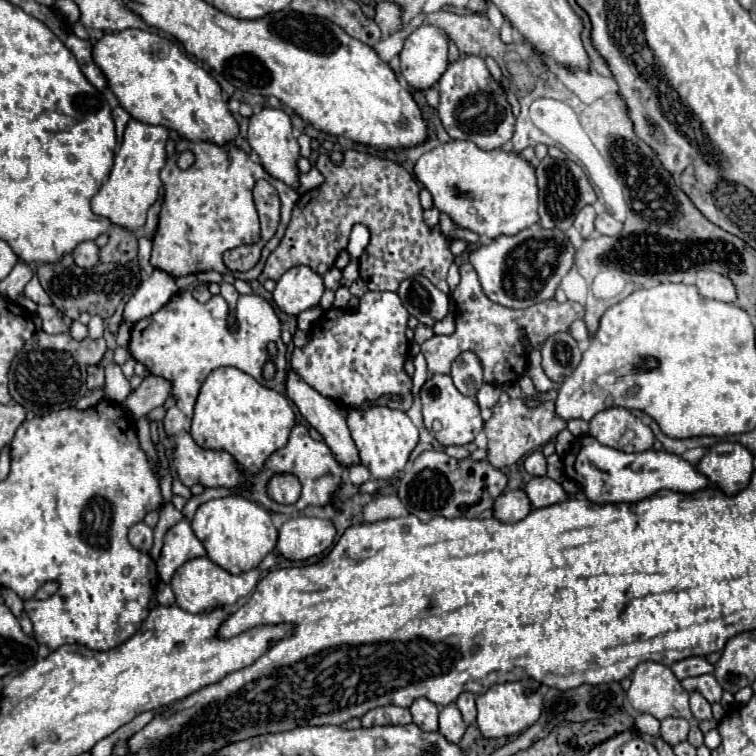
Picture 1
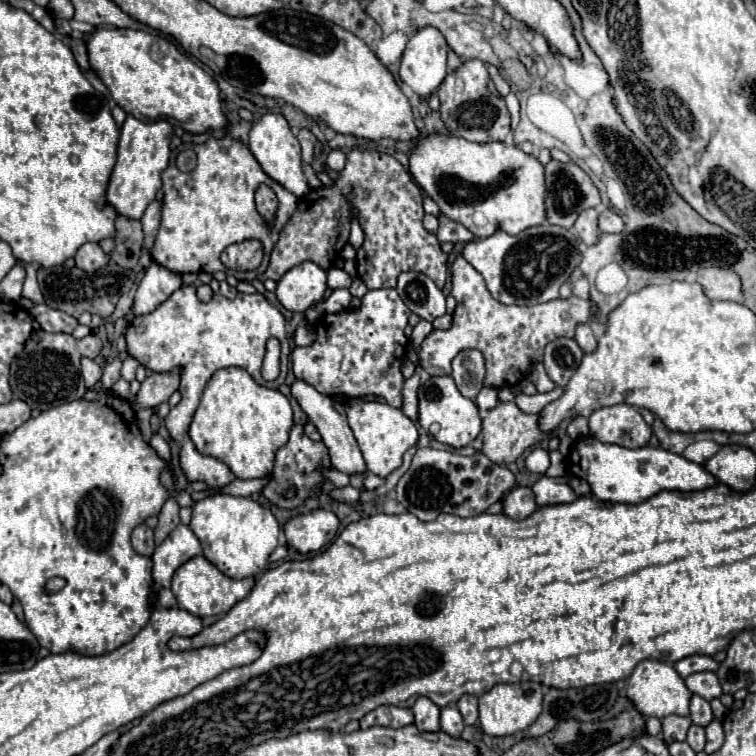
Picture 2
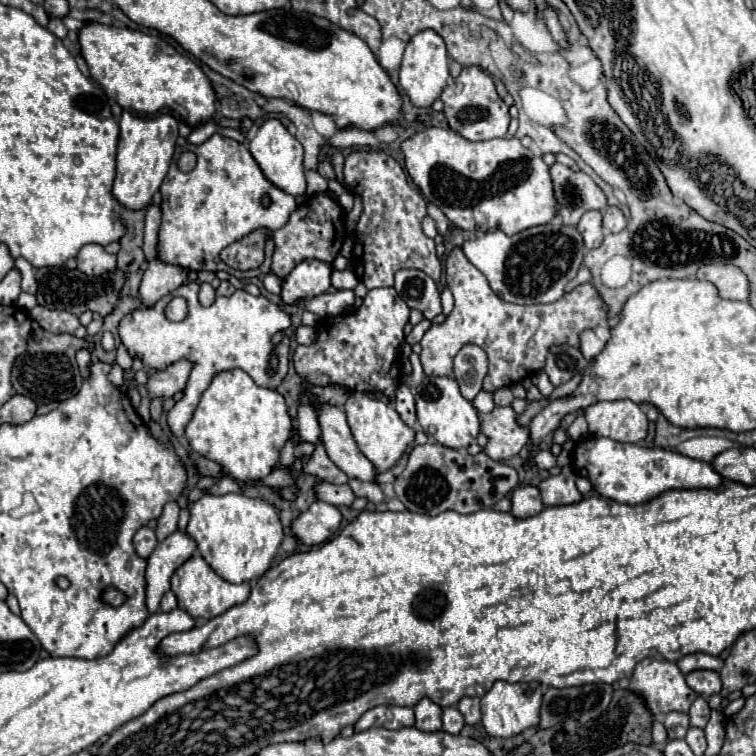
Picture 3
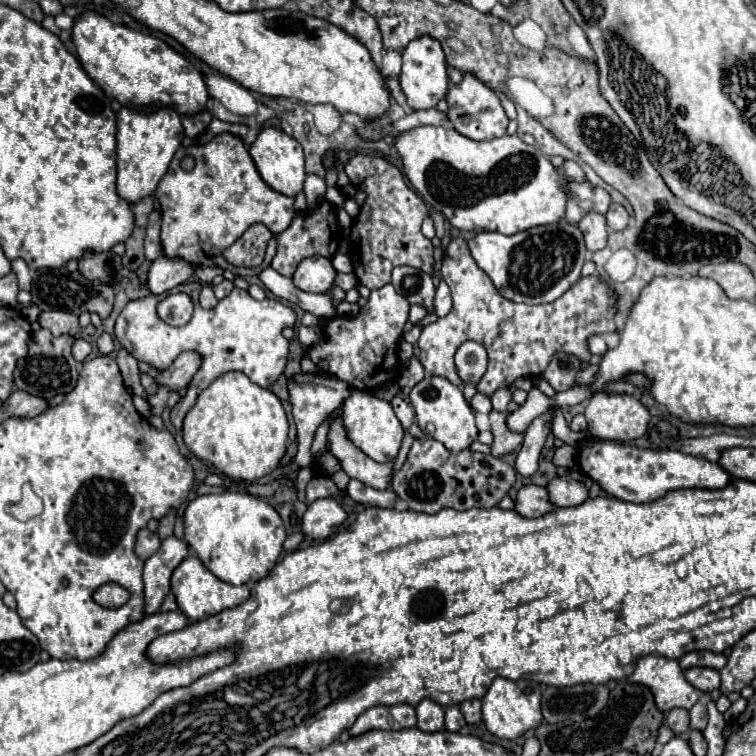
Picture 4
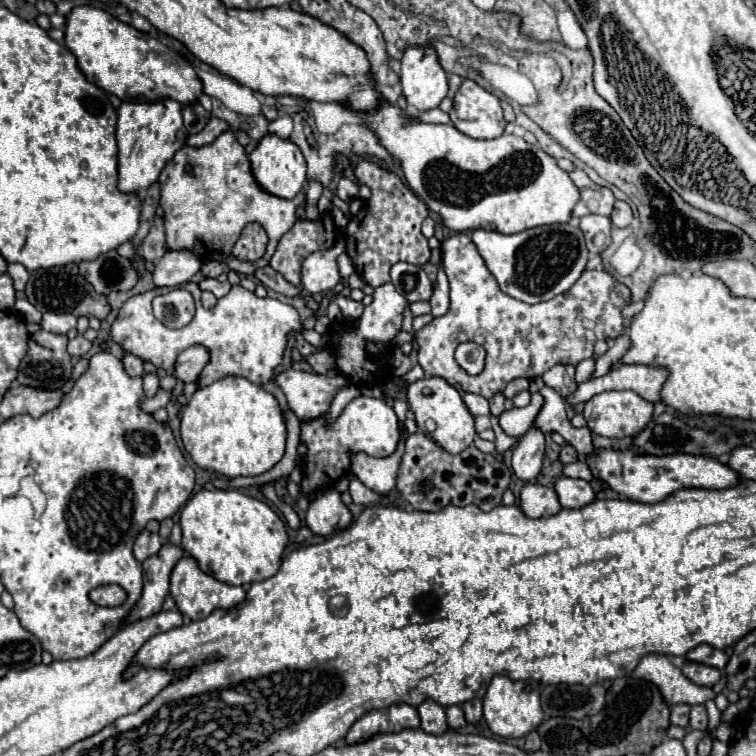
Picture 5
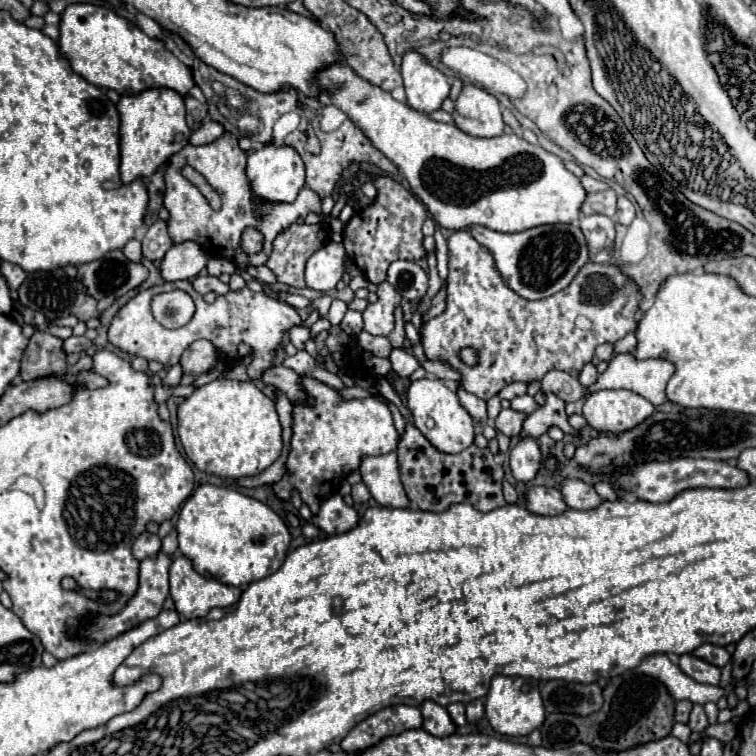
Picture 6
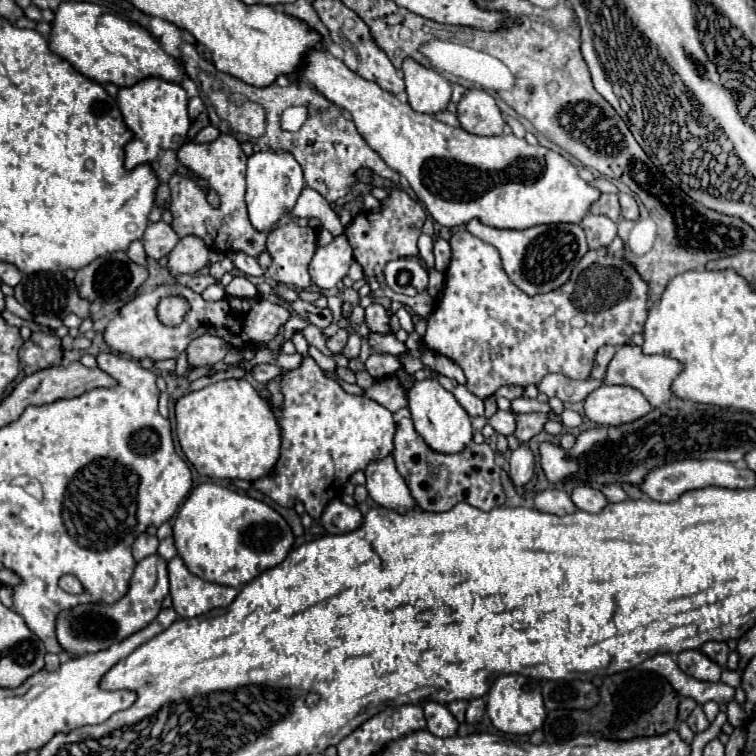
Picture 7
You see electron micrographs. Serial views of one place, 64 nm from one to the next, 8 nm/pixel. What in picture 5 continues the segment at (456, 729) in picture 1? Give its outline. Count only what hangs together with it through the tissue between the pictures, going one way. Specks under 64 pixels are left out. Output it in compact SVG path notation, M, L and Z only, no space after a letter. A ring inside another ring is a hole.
M448 706L448 708L446 708L446 716L448 716L448 724L450 724L450 728L456 730L456 728L466 726L462 706Z

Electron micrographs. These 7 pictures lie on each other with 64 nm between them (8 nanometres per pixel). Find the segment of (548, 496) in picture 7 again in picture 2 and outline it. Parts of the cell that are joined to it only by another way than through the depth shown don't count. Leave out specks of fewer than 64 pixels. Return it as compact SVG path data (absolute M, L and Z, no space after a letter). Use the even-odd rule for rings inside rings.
M514 488L504 496L504 514L512 520L524 520L538 510L532 488Z

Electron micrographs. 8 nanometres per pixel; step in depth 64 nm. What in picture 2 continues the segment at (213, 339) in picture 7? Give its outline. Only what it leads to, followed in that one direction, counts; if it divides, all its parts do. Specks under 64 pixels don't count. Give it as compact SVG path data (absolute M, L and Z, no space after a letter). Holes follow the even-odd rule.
M174 368L172 372L162 374L150 374L138 392L138 400L132 404L134 410L140 408L154 408L162 402L166 402L180 386L180 370Z

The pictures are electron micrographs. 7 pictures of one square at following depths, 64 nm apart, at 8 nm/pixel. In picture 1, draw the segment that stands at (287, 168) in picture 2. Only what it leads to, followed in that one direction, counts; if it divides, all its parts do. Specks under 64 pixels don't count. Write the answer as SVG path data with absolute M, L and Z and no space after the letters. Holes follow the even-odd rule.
M262 108L258 114L254 114L250 118L248 144L258 154L264 170L270 176L282 180L284 184L288 184L294 190L300 188L300 180L298 180L300 170L296 166L296 160L300 158L300 148L298 148L294 134L292 134L292 124L290 124L288 114L284 114L282 110L276 110L276 108Z

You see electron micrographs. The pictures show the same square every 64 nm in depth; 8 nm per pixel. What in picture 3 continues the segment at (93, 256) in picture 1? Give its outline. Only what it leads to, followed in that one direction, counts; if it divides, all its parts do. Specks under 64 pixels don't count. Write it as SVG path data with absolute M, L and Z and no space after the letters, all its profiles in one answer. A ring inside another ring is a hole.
M86 244L78 252L76 260L78 260L78 270L84 272L86 276L102 276L116 270L116 256L108 254L98 244Z

